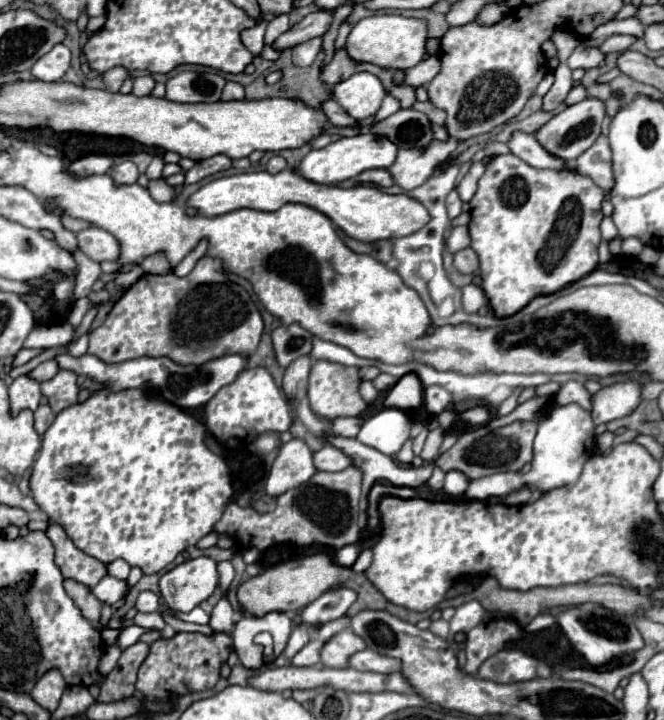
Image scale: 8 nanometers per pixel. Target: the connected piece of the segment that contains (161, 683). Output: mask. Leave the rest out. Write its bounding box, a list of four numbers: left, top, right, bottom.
[135,633,231,701]

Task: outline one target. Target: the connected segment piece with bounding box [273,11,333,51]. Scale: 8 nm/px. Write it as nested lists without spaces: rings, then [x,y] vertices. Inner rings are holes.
[[[317,11],[317,13],[309,13],[303,21],[299,21],[297,25],[293,25],[287,33],[283,33],[277,41],[275,41],[275,49],[287,49],[287,47],[295,47],[307,39],[313,37],[321,37],[325,35],[325,31],[331,27],[333,15],[329,11]]]

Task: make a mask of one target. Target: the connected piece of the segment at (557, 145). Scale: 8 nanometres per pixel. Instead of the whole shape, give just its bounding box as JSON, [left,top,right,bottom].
[537,97,607,163]

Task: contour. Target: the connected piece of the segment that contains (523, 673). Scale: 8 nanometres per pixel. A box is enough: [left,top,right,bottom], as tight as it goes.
[477,649,537,683]

